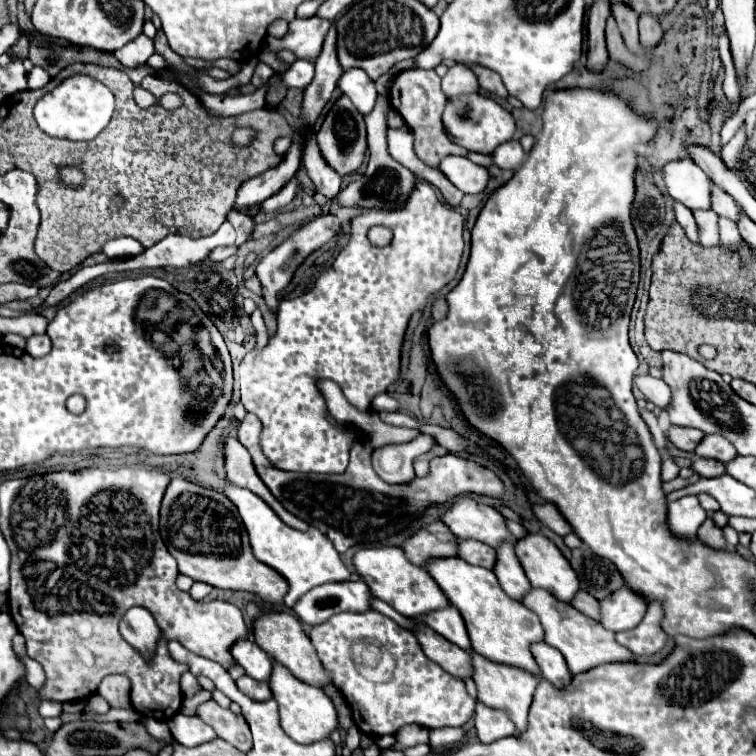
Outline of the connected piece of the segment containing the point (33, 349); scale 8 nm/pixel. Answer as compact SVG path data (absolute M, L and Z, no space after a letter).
M42 334L42 336L30 336L26 340L26 352L30 356L36 356L36 358L46 356L50 352L50 338L46 334Z

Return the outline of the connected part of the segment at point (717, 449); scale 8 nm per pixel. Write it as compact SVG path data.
M708 434L704 436L704 440L698 444L698 448L694 450L696 456L700 458L712 458L712 460L720 460L724 464L732 462L732 458L738 456L736 448L722 436L718 434Z

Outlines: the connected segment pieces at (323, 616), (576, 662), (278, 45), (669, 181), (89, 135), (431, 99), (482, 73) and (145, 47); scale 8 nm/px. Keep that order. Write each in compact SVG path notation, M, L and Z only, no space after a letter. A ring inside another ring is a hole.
M364 580L330 582L304 594L304 598L296 602L294 612L302 622L318 626L338 612L368 612L372 610L372 600L374 596Z
M540 588L530 590L526 594L526 598L522 600L522 604L528 606L530 610L534 610L540 616L540 622L542 622L544 632L546 632L544 642L562 652L562 656L566 658L568 668L570 668L572 674L582 674L582 672L592 670L600 664L636 662L636 656L630 650L624 650L624 646L620 646L616 642L616 634L612 630L604 630L604 626L600 626L596 620L580 614L574 606L556 600L546 590L540 590Z
M312 16L306 20L296 18L288 24L288 34L284 38L268 36L264 48L270 52L290 50L298 58L316 60L316 56L322 50L322 42L324 42L328 28L330 28L330 22L322 20L318 16Z
M678 160L664 166L664 182L668 194L690 210L710 210L712 186L708 174L692 160Z
M83 74L65 79L34 106L34 118L40 130L66 140L92 140L96 134L100 134L100 130L108 126L112 112L114 94L101 82Z
M404 70L400 76L396 76L396 82L388 92L388 102L410 126L414 134L414 152L424 164L438 166L446 156L452 154L468 156L468 150L454 144L444 130L442 112L448 98L444 98L444 92L440 90L440 76L434 70Z
M470 66L470 68L476 72L482 90L486 90L486 92L490 92L494 96L500 96L500 98L508 98L510 96L506 86L504 86L504 82L502 82L502 78L494 70L488 70L484 66Z
M144 34L136 36L128 46L120 48L114 52L114 56L118 58L118 62L126 68L136 68L146 64L146 60L154 54L154 44L150 38L146 38Z

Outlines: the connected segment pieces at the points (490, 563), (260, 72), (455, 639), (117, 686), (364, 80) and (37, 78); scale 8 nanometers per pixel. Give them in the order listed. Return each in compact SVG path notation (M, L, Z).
M460 540L458 556L462 560L466 560L468 564L476 564L476 566L482 566L488 570L492 570L496 564L496 550L484 542L476 542L476 540Z
M258 62L258 66L256 66L256 72L254 72L254 76L252 76L252 84L258 88L258 86L262 86L270 76L274 74L274 70L268 66L268 64L264 64L264 62Z
M454 606L430 612L422 620L434 632L444 636L448 642L460 646L462 650L470 650L470 638L468 638L468 632L466 632L466 624L464 624L460 612Z
M106 676L96 690L112 708L130 708L130 680L126 676Z
M356 68L354 70L346 70L338 80L338 88L354 102L354 106L362 114L368 114L374 108L376 86L368 78L368 74L364 74L362 70L356 70Z
M34 66L34 68L28 72L26 80L28 80L28 88L42 88L42 86L48 84L50 76L48 76L48 72L44 72L42 68Z

